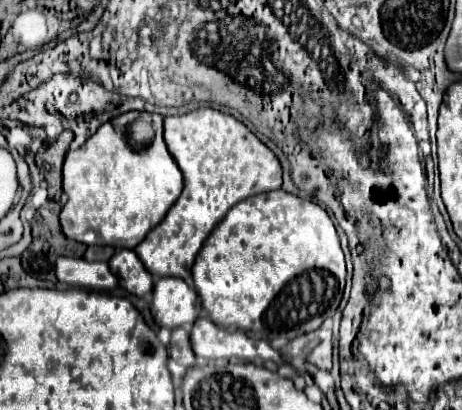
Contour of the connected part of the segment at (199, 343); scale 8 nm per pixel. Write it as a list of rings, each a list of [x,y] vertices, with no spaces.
[[[198,317],[192,333],[190,343],[196,357],[204,359],[230,359],[240,357],[246,361],[256,359],[254,339],[246,337],[242,331],[226,331],[214,325],[208,317]]]

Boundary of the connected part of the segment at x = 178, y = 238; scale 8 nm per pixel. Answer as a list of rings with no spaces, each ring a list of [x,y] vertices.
[[[196,109],[186,115],[166,117],[164,141],[184,175],[184,189],[164,221],[134,251],[152,277],[184,277],[192,285],[190,267],[210,231],[238,201],[280,189],[282,167],[276,155],[244,123],[216,109]]]

